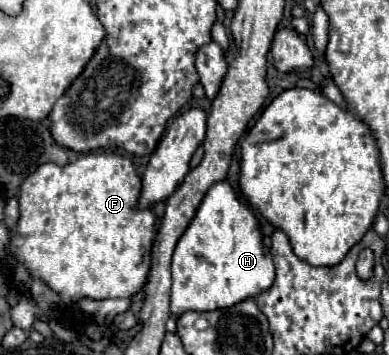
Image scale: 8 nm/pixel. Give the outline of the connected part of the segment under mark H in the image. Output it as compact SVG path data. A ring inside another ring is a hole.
M227 180L213 184L205 194L193 222L177 242L171 272L173 288L167 332L175 332L175 320L181 312L231 308L273 286L275 266L269 248L263 244L261 222L255 212L243 204L243 200L239 200L237 192Z

